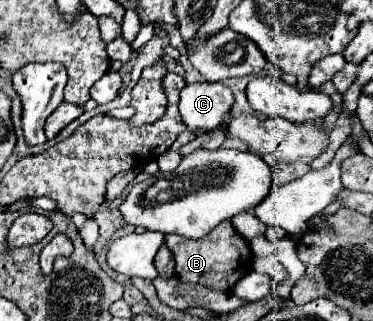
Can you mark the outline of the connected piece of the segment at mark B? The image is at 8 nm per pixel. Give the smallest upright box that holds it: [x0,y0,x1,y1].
[166,222,252,292]

